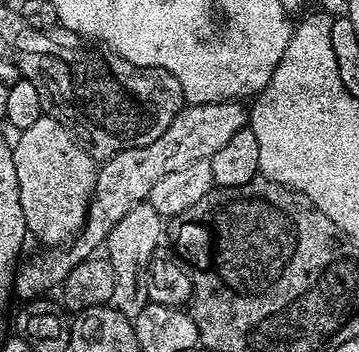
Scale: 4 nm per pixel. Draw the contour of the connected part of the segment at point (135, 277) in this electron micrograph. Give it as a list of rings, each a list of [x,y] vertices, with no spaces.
[[[149,201],[138,202],[128,212],[124,212],[124,216],[120,216],[120,220],[106,236],[104,254],[112,264],[112,272],[116,272],[116,288],[112,288],[112,305],[128,319],[133,320],[140,316],[140,312],[146,307],[146,270],[150,267],[150,261],[159,253],[162,226],[164,220],[160,212],[156,212],[156,208],[152,208]]]

